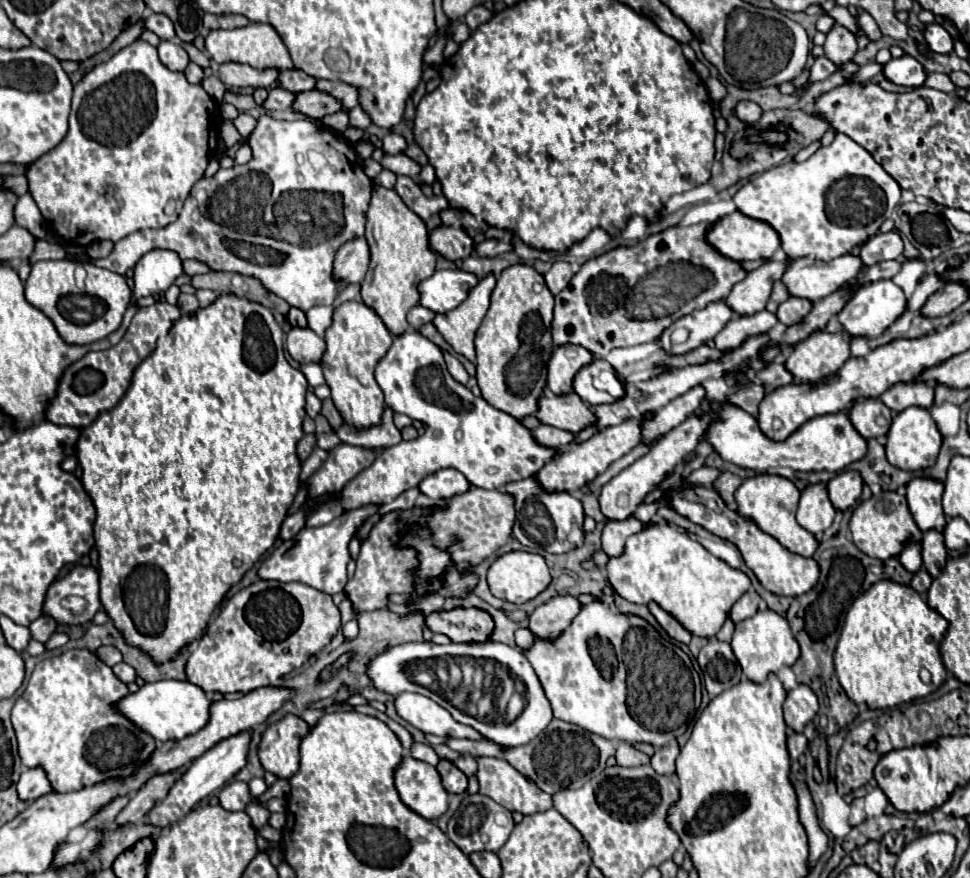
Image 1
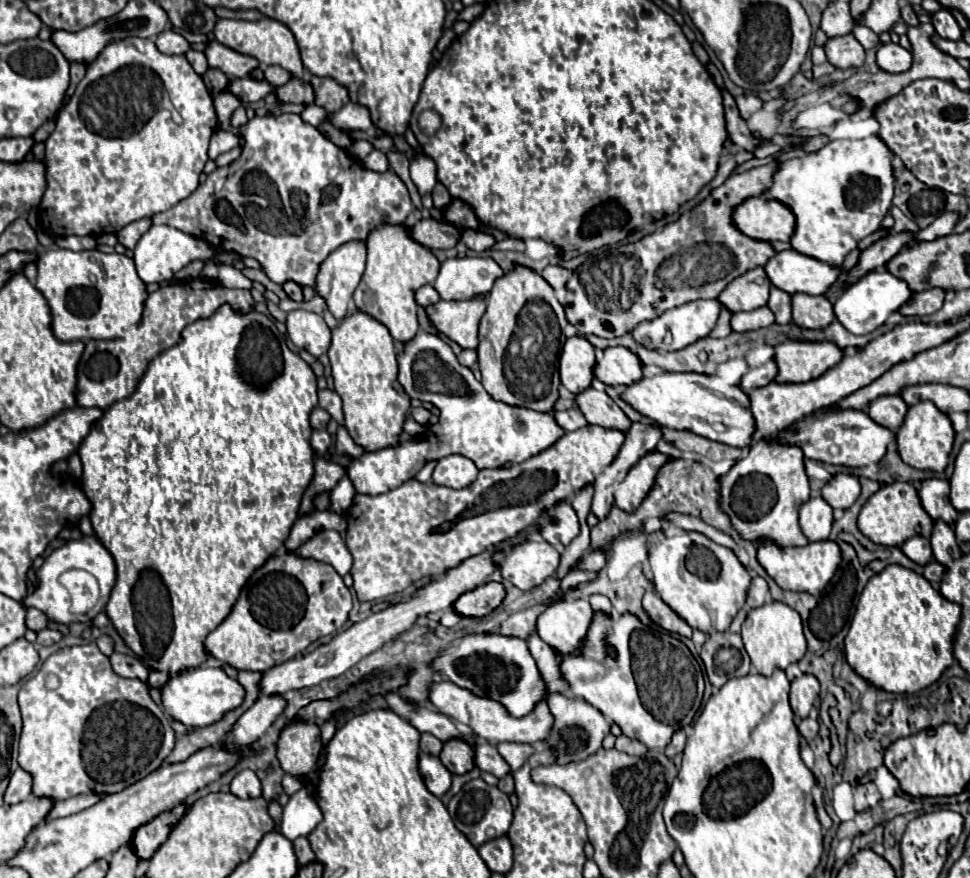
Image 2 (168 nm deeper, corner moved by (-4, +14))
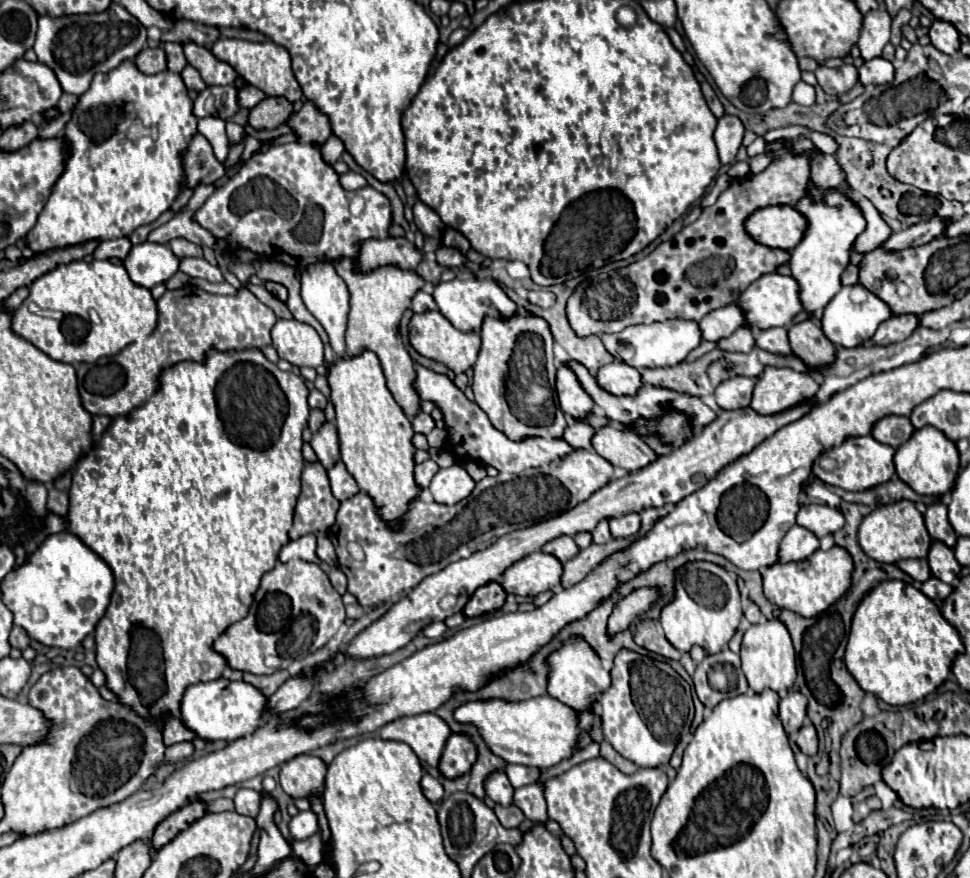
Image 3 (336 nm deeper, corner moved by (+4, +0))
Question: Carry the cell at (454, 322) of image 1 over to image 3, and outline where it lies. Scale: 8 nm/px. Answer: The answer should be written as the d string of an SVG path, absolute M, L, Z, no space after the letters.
M432 310L432 312L412 316L412 320L410 320L410 344L422 356L438 360L458 374L458 372L466 372L476 362L476 356L480 350L480 334L478 332L462 332L462 330L454 328L438 310Z

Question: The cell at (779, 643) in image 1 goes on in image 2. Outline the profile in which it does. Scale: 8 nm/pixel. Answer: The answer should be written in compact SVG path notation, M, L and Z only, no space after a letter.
M770 602L750 610L742 626L742 640L754 668L764 676L770 676L772 668L786 670L788 664L802 660L806 653L806 639L802 634L800 614L782 602Z

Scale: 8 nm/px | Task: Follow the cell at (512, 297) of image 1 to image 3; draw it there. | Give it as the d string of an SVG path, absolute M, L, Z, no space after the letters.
M518 308L510 318L486 316L482 322L482 346L474 364L474 400L488 414L490 422L512 440L528 436L562 438L562 430L568 426L564 414L556 414L558 400L554 384L548 378L556 378L554 366L554 336L550 324Z

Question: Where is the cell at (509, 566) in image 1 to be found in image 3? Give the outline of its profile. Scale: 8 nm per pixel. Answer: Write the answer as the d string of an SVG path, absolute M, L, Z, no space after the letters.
M532 552L508 568L502 576L502 588L516 596L536 596L560 584L560 562L544 552Z

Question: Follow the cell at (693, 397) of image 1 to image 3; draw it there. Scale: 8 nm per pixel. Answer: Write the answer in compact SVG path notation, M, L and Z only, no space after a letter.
M600 520L600 524L596 524L596 528L592 530L594 542L596 544L604 544L610 540L610 530L608 530L608 520Z

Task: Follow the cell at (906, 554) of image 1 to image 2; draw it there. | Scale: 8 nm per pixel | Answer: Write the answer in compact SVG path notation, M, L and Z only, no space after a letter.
M920 536L910 538L908 542L902 544L902 552L920 566L926 566L932 560L932 548L928 538L920 538Z

